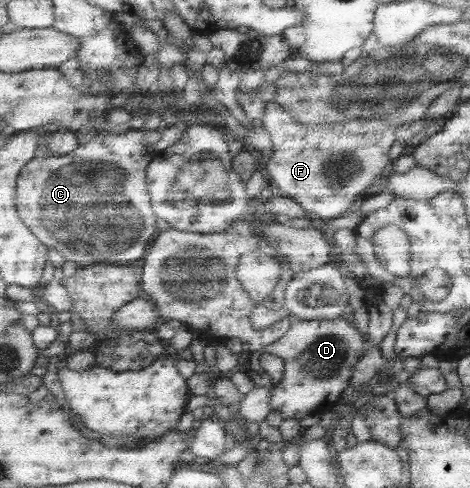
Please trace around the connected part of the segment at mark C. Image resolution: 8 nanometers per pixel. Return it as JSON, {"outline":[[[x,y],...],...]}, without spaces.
{"outline":[[[132,130],[125,134],[102,132],[92,140],[86,140],[80,144],[80,147],[62,157],[57,157],[48,148],[50,137],[46,138],[46,142],[41,149],[37,151],[37,156],[22,170],[19,180],[19,188],[17,193],[18,208],[21,217],[25,223],[30,226],[30,230],[50,248],[49,261],[59,272],[66,260],[76,262],[78,269],[88,268],[97,264],[117,264],[128,266],[134,261],[145,259],[150,247],[148,243],[153,243],[152,239],[160,235],[158,229],[158,215],[154,210],[152,193],[149,190],[149,165],[153,163],[156,156],[150,155],[151,147],[146,141],[146,131]]]}

